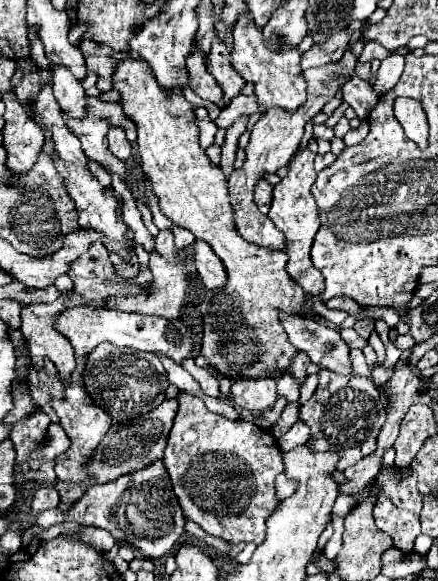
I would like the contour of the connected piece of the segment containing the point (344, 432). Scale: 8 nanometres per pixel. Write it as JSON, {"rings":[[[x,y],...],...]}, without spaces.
{"rings":[[[319,370],[319,386],[315,396],[299,410],[299,420],[311,428],[311,446],[317,452],[333,450],[339,454],[339,470],[353,466],[359,458],[375,450],[375,438],[385,422],[385,408],[379,400],[379,390],[369,378],[359,374],[335,374],[333,370]]]}

